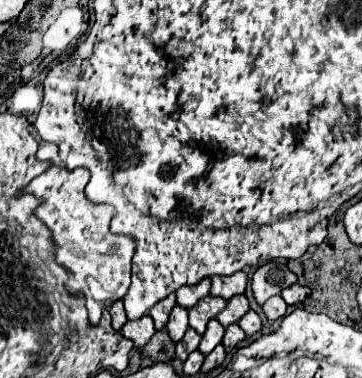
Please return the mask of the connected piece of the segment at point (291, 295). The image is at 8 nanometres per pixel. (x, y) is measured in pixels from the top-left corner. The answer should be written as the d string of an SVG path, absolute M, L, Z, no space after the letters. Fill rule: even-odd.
M293 284L289 288L285 288L281 292L281 298L285 300L287 306L295 306L295 304L301 304L307 296L311 294L311 290L307 286L299 286L299 284Z

